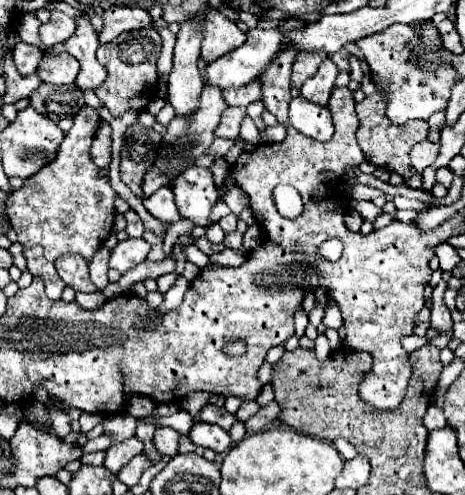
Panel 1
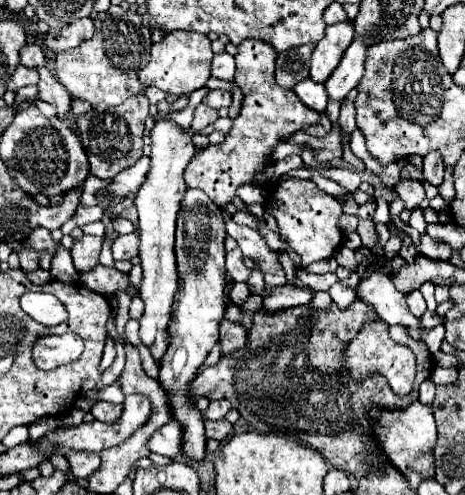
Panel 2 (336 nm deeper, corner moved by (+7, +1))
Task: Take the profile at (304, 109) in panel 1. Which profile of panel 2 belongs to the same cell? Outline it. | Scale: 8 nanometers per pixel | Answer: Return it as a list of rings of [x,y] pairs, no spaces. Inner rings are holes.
[[[307,79],[307,81],[301,81],[293,91],[305,105],[309,105],[309,109],[315,109],[317,113],[325,111],[327,93],[325,93],[323,83],[315,83],[313,79]]]

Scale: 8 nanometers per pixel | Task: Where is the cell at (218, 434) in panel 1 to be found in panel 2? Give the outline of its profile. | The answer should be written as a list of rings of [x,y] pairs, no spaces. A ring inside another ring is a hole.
[[[169,421],[151,435],[151,439],[147,441],[147,447],[151,453],[175,457],[181,453],[181,435],[183,435],[181,425],[177,421]]]

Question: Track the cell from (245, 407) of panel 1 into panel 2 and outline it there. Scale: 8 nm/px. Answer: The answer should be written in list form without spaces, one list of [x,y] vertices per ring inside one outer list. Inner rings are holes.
[[[219,399],[219,401],[211,401],[209,403],[209,407],[205,409],[205,413],[203,413],[203,417],[205,419],[211,419],[211,421],[215,421],[215,419],[223,419],[225,417],[225,413],[229,411],[229,401],[225,401],[225,399]]]

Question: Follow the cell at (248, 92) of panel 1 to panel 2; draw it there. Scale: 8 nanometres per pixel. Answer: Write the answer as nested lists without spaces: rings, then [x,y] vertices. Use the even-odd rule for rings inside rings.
[[[209,91],[203,97],[203,103],[213,107],[213,109],[221,109],[221,107],[229,107],[231,105],[231,93],[229,91]]]

